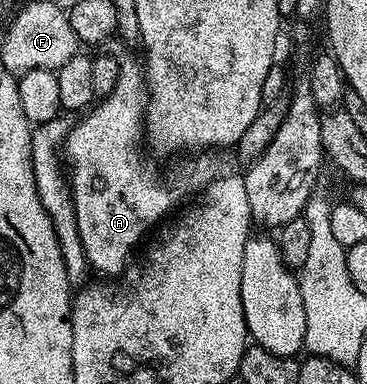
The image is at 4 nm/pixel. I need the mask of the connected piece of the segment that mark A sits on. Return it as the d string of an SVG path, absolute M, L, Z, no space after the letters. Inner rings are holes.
M142 67L138 72L124 72L116 78L116 90L108 94L101 102L95 103L81 117L79 124L71 127L66 135L64 145L64 164L68 169L70 193L74 199L76 210L76 226L80 230L80 242L84 246L86 263L91 269L99 272L102 278L117 278L126 271L131 263L130 255L134 247L146 236L146 231L153 224L158 224L170 211L175 211L174 204L181 205L189 192L201 193L213 180L223 175L224 168L214 154L198 154L195 160L190 160L178 173L174 180L157 180L148 169L142 165L138 157L138 139L144 136L144 109L146 106L146 70Z

